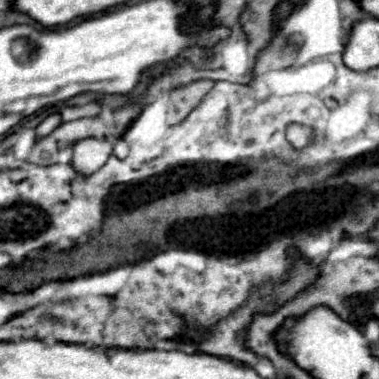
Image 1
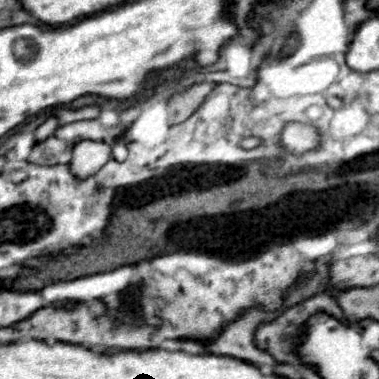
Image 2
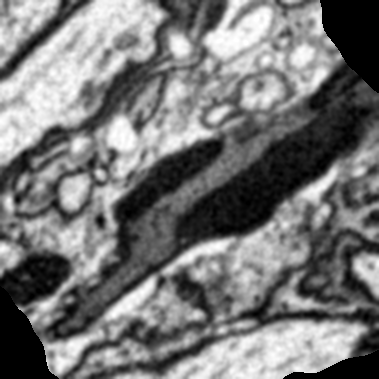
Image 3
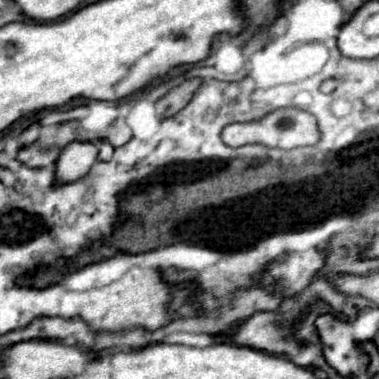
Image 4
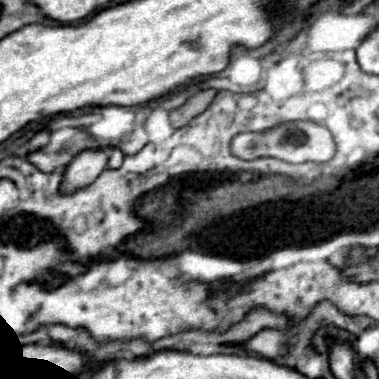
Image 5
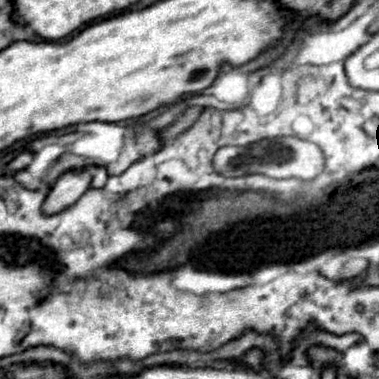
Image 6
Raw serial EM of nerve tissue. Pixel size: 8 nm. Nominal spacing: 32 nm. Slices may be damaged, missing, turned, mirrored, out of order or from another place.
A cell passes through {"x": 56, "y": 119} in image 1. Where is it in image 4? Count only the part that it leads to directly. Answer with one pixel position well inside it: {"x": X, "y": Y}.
{"x": 32, "y": 134}

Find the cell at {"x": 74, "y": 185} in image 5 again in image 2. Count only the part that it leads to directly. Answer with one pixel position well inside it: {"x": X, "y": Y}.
{"x": 88, "y": 158}

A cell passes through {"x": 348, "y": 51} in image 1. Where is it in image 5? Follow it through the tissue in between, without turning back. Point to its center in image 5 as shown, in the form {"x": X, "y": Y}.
{"x": 368, "y": 54}

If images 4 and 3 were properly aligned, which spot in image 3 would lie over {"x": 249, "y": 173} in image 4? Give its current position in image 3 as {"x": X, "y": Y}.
{"x": 241, "y": 148}

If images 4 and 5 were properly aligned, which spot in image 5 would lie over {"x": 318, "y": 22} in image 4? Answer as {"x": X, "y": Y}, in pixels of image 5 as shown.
{"x": 334, "y": 36}

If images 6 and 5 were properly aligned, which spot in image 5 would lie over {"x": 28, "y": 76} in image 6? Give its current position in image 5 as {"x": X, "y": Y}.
{"x": 43, "y": 59}

